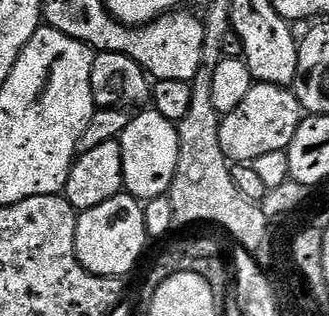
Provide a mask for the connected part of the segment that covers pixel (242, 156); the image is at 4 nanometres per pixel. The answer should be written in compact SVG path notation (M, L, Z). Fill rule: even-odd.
M252 82L245 101L233 109L233 113L222 116L219 120L221 149L232 164L254 164L257 157L264 153L286 151L297 133L300 123L305 118L303 106L297 101L291 87L278 87L268 83Z

